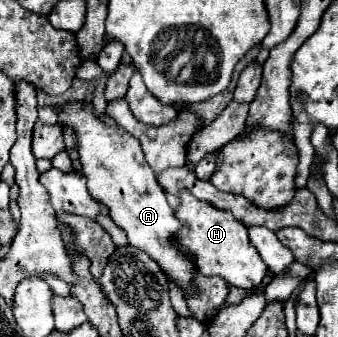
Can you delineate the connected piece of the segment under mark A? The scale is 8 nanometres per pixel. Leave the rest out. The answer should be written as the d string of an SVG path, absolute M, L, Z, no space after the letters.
M69 102L55 106L55 110L59 116L59 126L71 128L75 134L81 172L87 178L91 196L109 208L109 216L121 230L125 230L131 246L147 252L155 262L159 260L163 272L185 288L195 268L193 262L177 252L177 248L171 244L175 232L179 232L179 220L175 218L173 208L167 204L163 188L155 180L155 174L145 160L139 140L123 132L123 128L119 128L111 116L95 114L93 104Z

